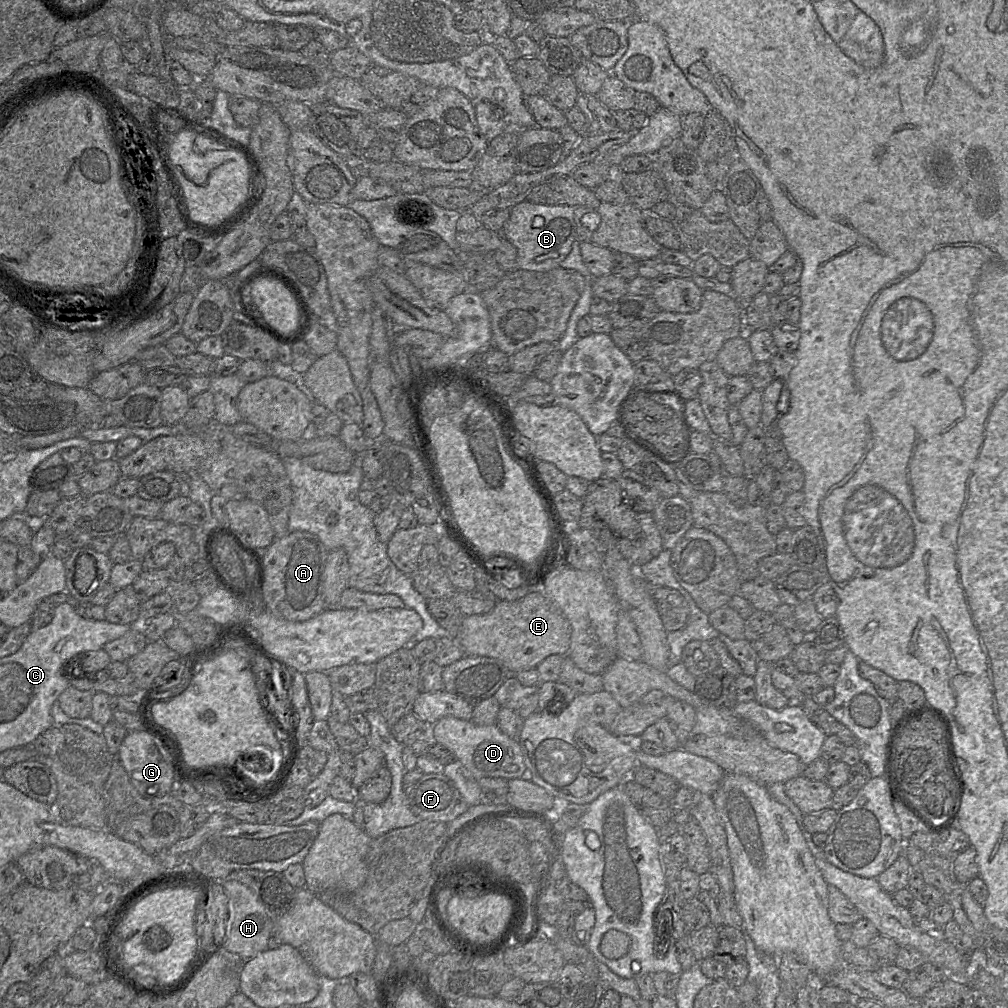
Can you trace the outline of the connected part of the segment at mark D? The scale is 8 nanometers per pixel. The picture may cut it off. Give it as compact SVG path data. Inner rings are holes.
M445 716L430 727L430 739L447 747L475 779L502 778L507 781L527 776L523 753L517 740L504 734L498 726L481 726L472 720Z

